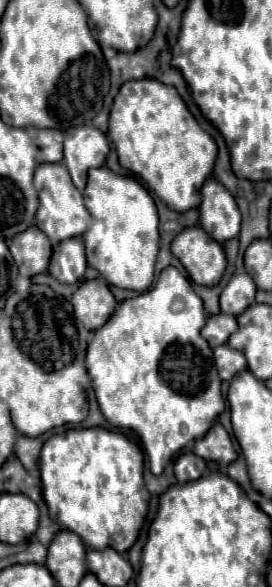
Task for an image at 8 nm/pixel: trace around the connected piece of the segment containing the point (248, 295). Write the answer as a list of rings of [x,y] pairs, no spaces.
[[[235,274],[221,294],[221,312],[239,316],[255,304],[255,282],[249,274]]]

